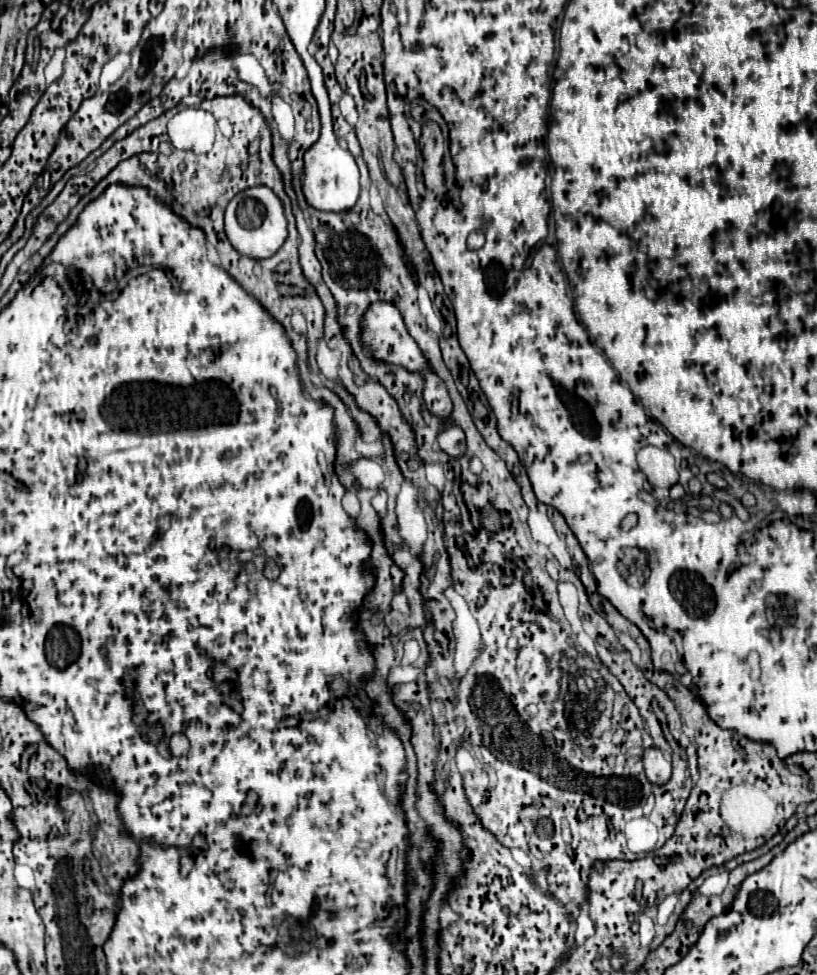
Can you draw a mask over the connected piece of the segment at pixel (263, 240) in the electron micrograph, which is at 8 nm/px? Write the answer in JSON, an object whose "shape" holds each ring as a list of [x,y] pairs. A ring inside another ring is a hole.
{"shape":[[[250,187],[250,189],[236,193],[236,197],[226,207],[224,225],[226,225],[226,235],[232,243],[232,247],[240,255],[246,255],[252,259],[272,257],[282,247],[284,239],[288,237],[282,203],[268,187]],[[258,203],[264,207],[264,219],[260,225],[258,225]]]}

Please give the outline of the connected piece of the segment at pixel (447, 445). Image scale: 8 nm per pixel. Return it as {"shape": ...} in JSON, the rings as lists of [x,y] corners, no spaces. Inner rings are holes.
{"shape":[[[446,423],[442,433],[438,435],[440,449],[446,451],[448,455],[454,455],[454,457],[464,453],[464,443],[466,443],[466,439],[464,439],[464,433],[460,431],[460,427],[450,425],[450,423]]]}

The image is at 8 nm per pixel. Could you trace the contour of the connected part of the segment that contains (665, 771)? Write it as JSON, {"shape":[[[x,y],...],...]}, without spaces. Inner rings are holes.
{"shape":[[[650,747],[644,753],[644,769],[646,769],[646,777],[650,783],[654,785],[664,785],[668,783],[670,775],[672,775],[672,765],[668,755],[664,755],[660,749]]]}

